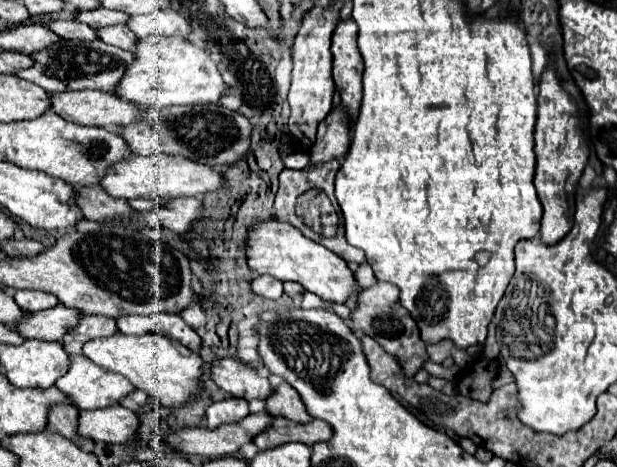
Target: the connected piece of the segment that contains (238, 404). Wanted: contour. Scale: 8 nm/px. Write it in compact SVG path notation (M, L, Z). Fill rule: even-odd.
M230 398L222 402L214 402L206 408L206 428L216 430L224 424L236 424L250 414L248 402L242 398Z

